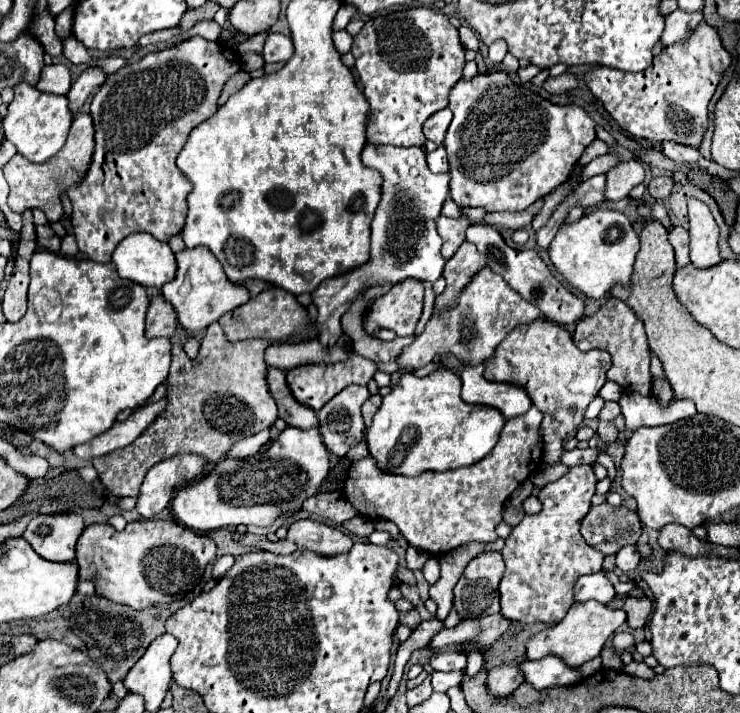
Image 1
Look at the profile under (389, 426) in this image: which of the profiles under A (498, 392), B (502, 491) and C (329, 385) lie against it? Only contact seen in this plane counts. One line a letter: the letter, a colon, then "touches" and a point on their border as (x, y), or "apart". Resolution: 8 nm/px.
A: touches (477, 404)
B: touches (437, 471)
C: apart

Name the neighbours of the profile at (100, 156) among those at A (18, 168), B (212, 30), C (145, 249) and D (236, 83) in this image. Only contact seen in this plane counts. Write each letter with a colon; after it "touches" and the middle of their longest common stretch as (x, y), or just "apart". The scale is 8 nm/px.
A: touches (92, 155)
B: touches (200, 36)
C: touches (134, 233)
D: touches (223, 87)

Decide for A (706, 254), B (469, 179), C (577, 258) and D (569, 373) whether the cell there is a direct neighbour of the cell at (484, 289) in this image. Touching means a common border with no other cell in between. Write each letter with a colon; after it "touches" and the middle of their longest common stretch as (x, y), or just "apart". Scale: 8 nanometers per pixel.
A: apart
B: apart
C: apart
D: touches (507, 335)

